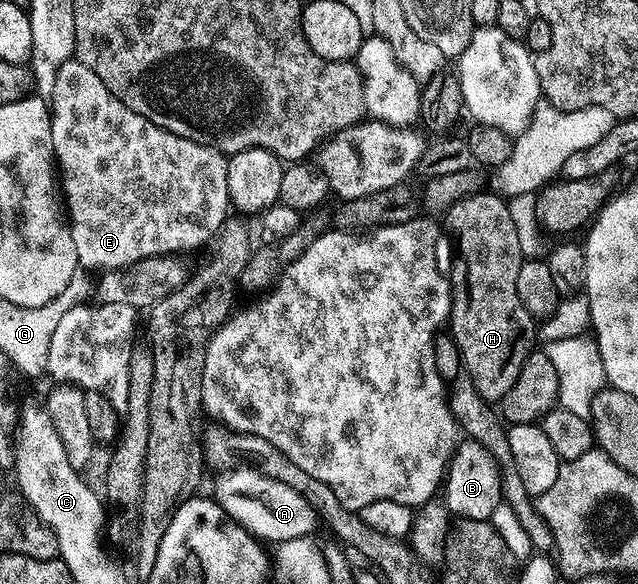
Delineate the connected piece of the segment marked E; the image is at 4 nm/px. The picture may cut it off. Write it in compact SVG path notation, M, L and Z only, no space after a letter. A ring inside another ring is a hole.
M72 58L57 69L57 77L53 85L53 93L49 96L51 113L51 136L58 174L61 176L61 194L65 200L65 211L69 216L73 245L77 249L79 265L88 267L92 272L99 273L104 269L122 268L133 265L143 258L153 258L155 255L170 255L179 253L181 249L199 247L202 243L210 244L219 234L220 227L229 218L229 200L227 198L227 161L228 156L215 147L206 147L197 141L189 141L185 137L177 137L141 117L141 113L133 113L133 109L125 106L120 99L113 97L109 89L105 89L105 81L93 73L78 59Z

